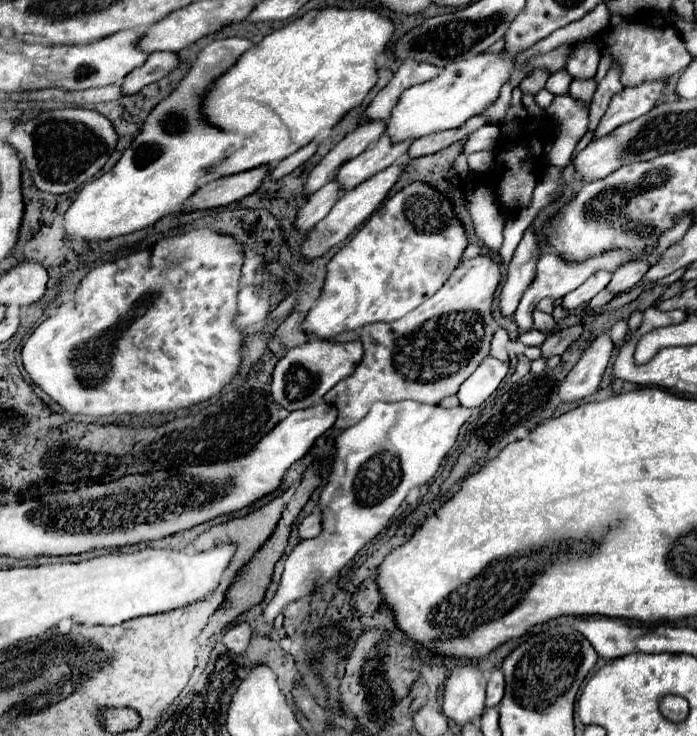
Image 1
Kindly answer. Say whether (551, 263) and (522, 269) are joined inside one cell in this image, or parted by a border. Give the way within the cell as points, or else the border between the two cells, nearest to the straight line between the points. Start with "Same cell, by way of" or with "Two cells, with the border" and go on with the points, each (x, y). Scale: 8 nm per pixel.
Two cells, with the border (514, 321), (520, 300), (524, 292), (530, 287), (532, 280), (534, 280), (536, 264), (541, 253)

